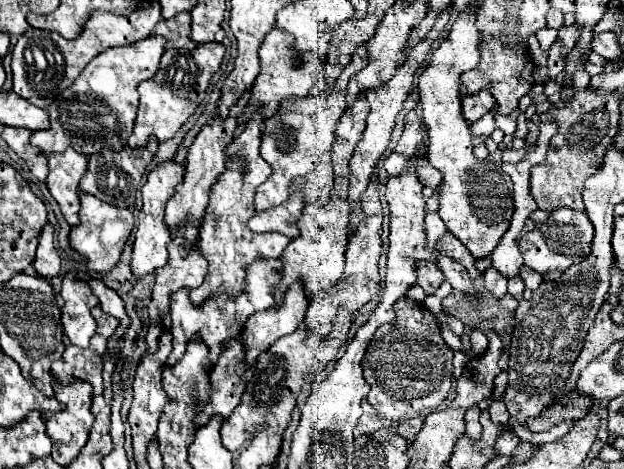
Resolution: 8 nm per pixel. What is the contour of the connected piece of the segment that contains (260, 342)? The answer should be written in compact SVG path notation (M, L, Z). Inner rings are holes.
M293 284L287 290L283 304L277 310L269 308L265 312L255 312L247 320L247 326L243 328L241 334L247 366L253 368L259 354L267 352L275 340L295 332L299 324L305 320L305 312L307 312L307 296L303 286L299 284Z

